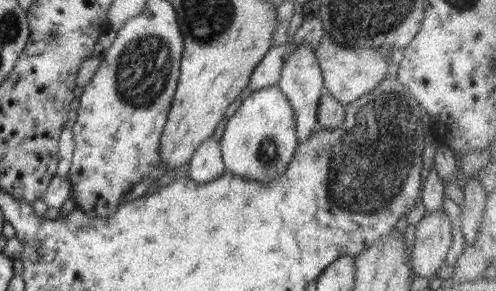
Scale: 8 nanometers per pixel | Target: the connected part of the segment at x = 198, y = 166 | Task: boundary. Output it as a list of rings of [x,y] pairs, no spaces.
[[[215,138],[205,139],[195,149],[189,162],[189,178],[198,183],[208,183],[225,171],[220,143]]]

